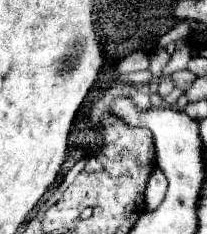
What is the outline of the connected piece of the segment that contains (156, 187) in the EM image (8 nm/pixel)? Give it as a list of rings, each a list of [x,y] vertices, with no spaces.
[[[155,168],[155,172],[153,172],[153,174],[151,174],[151,178],[149,178],[147,192],[145,192],[147,210],[155,210],[155,208],[163,202],[165,192],[167,192],[167,180],[165,180],[163,172],[161,172],[159,168]]]

